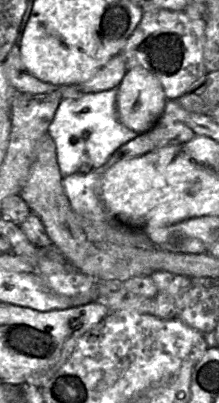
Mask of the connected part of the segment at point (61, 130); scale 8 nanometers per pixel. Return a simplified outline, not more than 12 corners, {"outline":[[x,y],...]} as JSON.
{"outline":[[118,87],[61,101],[48,133],[62,176],[99,169],[139,136]]}

